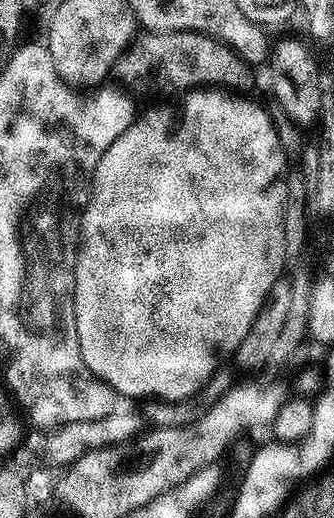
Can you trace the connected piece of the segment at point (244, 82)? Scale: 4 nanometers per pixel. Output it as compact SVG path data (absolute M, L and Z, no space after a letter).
M151 31L145 32L143 35L136 37L128 50L118 58L114 68L115 76L120 76L119 80L125 86L133 85L133 87L128 86L133 90L149 89L152 93L177 93L180 95L197 87L219 87L224 91L244 91L240 89L248 89L252 85L253 66L244 61L239 53L228 45L214 40L213 37L207 37L204 33L154 33Z

